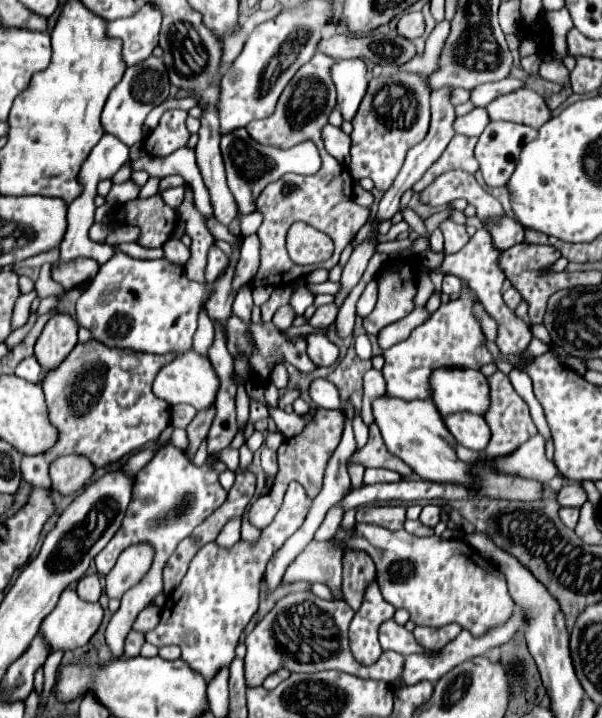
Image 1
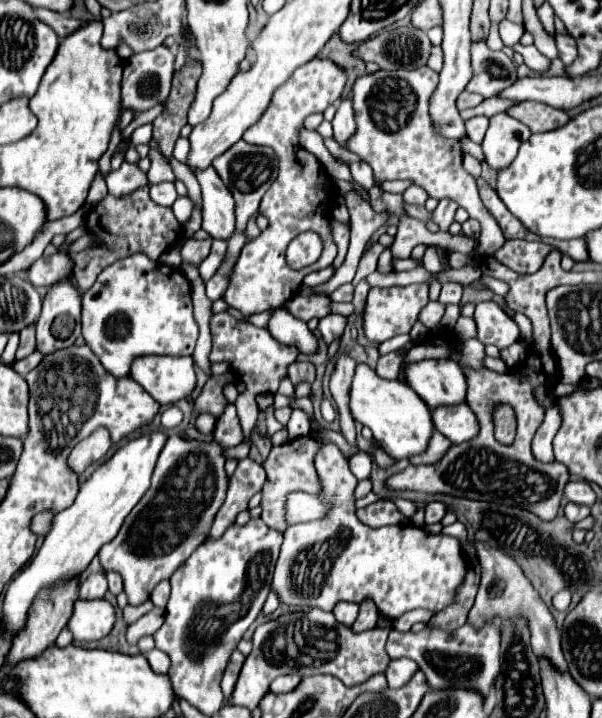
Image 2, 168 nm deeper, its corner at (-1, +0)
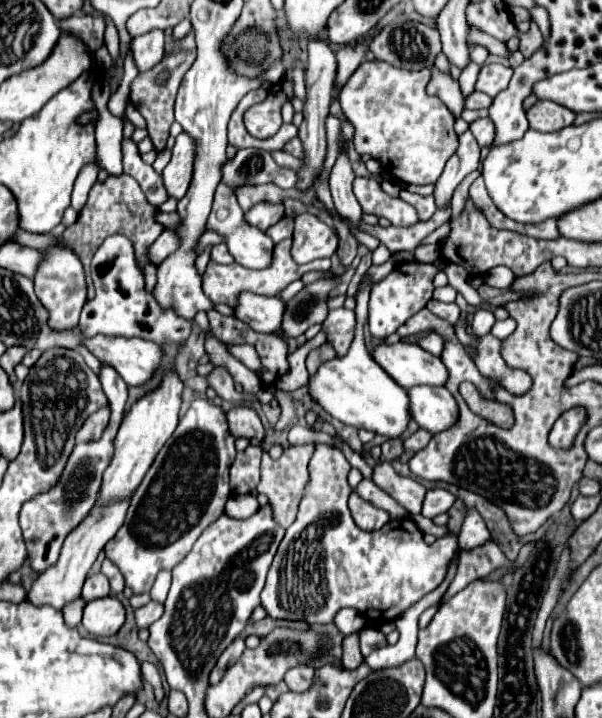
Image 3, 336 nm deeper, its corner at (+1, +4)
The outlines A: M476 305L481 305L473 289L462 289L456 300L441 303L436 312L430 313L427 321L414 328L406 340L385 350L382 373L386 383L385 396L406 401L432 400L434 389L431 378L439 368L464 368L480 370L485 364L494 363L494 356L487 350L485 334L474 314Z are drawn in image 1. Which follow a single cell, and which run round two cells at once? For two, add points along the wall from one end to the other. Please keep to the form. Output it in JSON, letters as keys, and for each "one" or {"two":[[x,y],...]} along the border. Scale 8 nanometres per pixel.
{"A":"one"}

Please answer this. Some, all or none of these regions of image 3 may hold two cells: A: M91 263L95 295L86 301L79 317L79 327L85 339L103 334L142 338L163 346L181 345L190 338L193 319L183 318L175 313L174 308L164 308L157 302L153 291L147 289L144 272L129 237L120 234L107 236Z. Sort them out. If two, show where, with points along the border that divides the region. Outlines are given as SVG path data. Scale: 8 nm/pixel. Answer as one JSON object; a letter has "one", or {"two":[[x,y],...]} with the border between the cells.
{"A":"one"}

